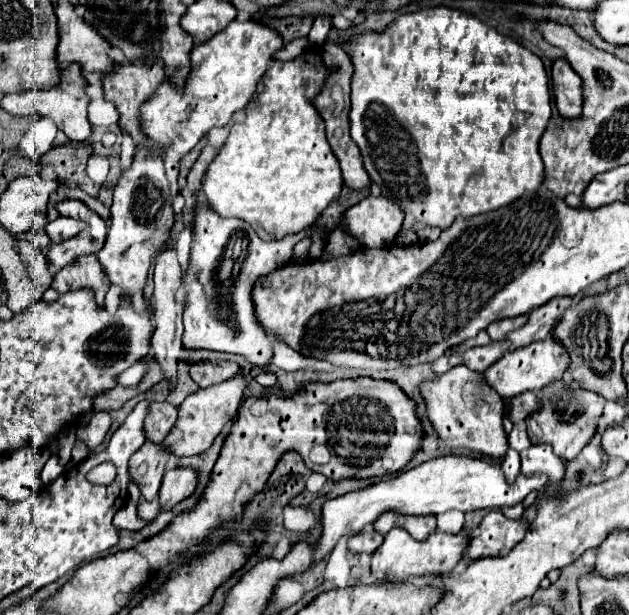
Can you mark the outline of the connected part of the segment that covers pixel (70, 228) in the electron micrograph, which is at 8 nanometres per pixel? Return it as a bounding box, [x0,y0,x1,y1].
[44,217,84,243]

